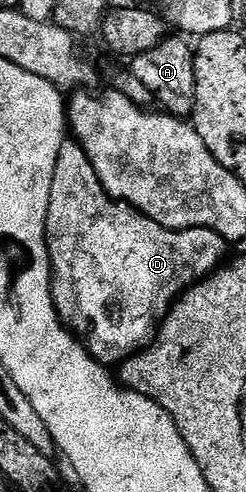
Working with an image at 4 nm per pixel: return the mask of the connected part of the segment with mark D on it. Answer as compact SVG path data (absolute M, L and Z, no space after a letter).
M66 142L59 150L59 162L55 162L55 178L51 182L51 206L47 206L45 237L47 238L47 250L49 251L49 264L53 268L53 305L57 311L57 317L85 345L90 356L94 356L100 364L106 366L120 365L121 361L127 360L130 356L149 347L157 335L161 321L173 309L177 297L186 288L191 288L200 280L212 275L222 265L225 250L229 248L228 241L225 241L221 235L216 234L213 230L184 228L177 232L173 228L164 228L159 226L159 222L147 218L142 212L132 208L130 204L125 204L121 200L115 200L112 196L107 195L105 187L101 185L95 174L95 166L91 166L87 154L76 142Z

